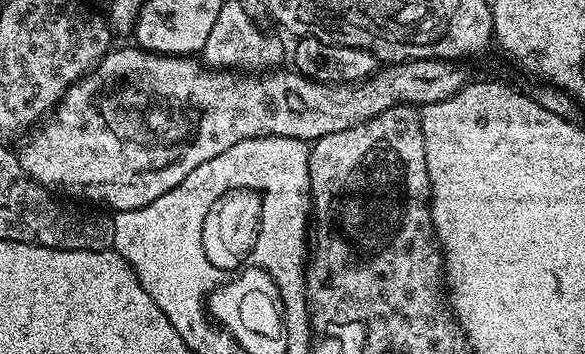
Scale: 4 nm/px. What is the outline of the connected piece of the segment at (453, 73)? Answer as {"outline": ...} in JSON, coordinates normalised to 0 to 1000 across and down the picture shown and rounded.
{"outline":[[[234,127],[221,130],[183,144],[159,195],[115,251],[75,345],[53,356],[27,412],[34,466],[67,523],[80,534],[101,528],[126,562],[176,573],[195,602],[239,590],[267,568],[267,556],[280,556],[280,545],[301,534],[328,477],[342,477],[349,455],[376,444],[376,432],[419,393],[470,381],[535,398],[561,387],[561,376],[581,376],[581,364],[602,364],[602,353],[615,353],[656,319],[656,308],[769,280],[800,234],[800,218],[783,192],[788,186],[768,167],[670,178],[615,234],[542,234],[501,195],[421,206],[415,223],[405,223],[400,215],[405,209],[386,195],[361,195],[332,161],[268,155]]]}

